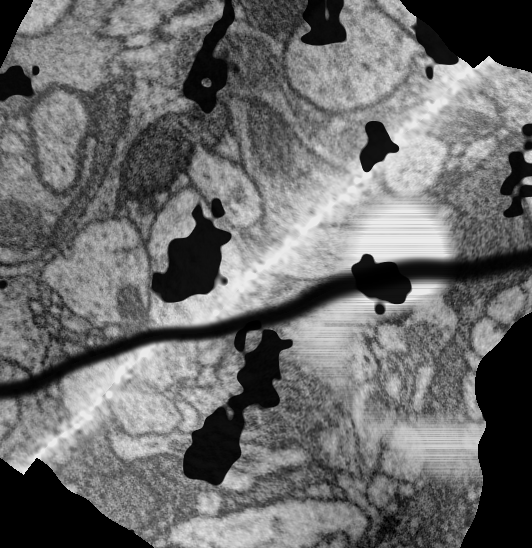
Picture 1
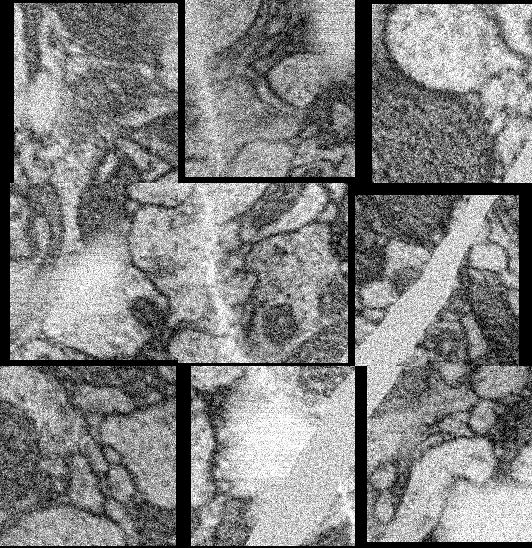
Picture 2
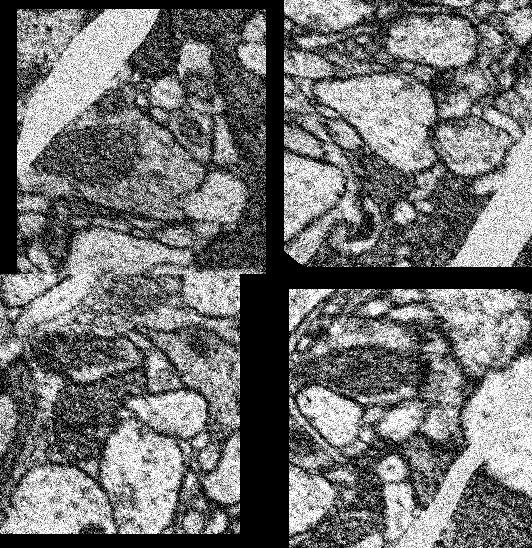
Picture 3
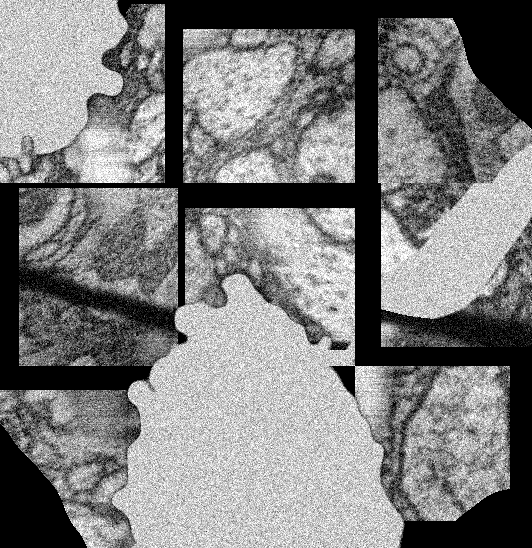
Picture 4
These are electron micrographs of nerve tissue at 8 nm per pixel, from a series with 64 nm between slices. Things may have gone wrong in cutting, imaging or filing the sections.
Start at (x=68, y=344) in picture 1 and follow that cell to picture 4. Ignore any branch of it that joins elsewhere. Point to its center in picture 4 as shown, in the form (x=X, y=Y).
(x=338, y=46)

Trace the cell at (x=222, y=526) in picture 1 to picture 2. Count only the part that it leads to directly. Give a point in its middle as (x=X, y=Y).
(x=420, y=509)

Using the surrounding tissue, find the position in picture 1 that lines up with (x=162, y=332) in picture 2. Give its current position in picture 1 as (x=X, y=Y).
(x=129, y=324)

